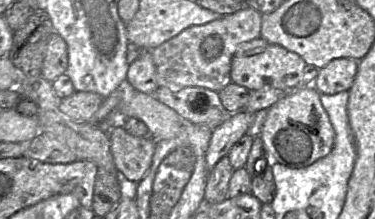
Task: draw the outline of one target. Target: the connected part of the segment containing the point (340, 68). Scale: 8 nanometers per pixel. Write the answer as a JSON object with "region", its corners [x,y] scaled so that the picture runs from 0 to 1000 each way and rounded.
{"region":[[[907,265],[885,274],[848,324],[848,347],[829,384],[853,425],[891,434],[931,416],[955,320],[955,279]]]}

